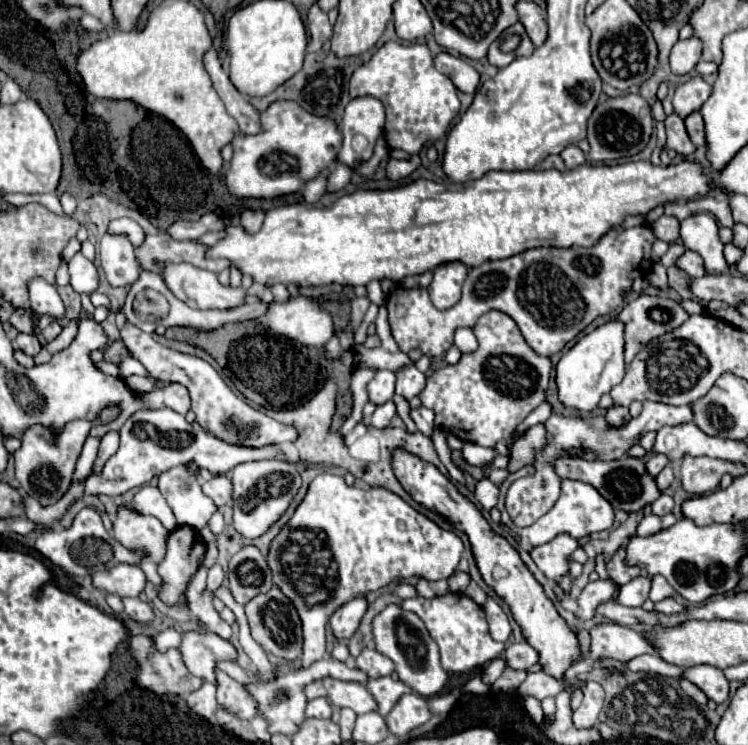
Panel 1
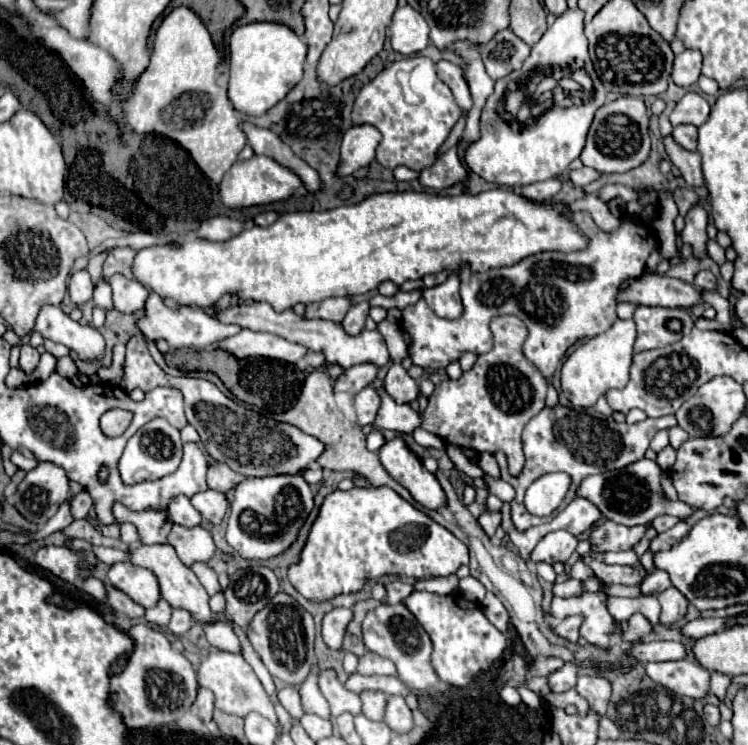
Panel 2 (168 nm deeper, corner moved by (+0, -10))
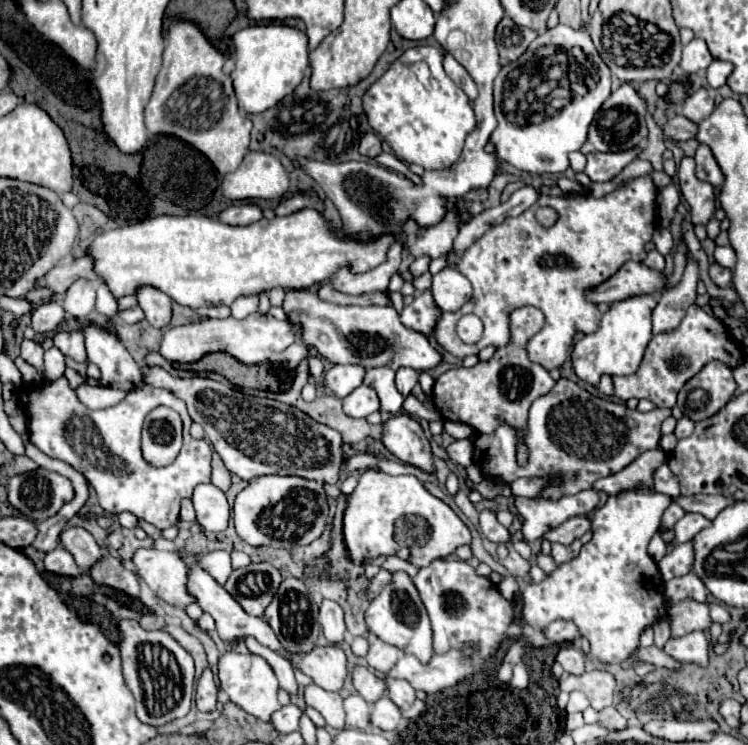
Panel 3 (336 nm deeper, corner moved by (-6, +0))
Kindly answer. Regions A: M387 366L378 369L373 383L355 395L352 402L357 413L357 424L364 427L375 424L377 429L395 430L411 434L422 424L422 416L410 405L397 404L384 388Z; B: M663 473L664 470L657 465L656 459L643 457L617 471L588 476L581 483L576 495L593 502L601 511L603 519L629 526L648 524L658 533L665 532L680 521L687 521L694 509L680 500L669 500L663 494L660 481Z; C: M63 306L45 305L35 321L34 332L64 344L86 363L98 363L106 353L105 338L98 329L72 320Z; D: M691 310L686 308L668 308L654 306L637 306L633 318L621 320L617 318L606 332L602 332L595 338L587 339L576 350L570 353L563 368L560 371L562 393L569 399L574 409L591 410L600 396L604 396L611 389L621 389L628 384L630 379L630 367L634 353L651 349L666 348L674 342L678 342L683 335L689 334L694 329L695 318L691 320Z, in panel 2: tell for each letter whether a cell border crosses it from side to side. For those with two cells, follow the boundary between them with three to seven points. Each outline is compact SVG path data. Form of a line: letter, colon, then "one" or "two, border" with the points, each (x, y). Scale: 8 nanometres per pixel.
A: two, border (369, 385), (376, 391), (380, 399), (374, 423)
B: two, border (679, 521), (673, 515), (661, 514), (657, 515), (650, 524)
C: one
D: two, border (633, 318), (637, 333), (633, 345), (634, 352)

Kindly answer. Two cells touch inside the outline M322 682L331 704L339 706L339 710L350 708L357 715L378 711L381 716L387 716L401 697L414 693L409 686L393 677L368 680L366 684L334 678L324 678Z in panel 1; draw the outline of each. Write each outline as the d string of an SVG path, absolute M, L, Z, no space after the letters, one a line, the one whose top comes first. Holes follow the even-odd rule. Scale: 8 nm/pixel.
M393 677L368 680L366 686L377 702L378 714L381 716L387 716L405 694L414 693L413 690L409 689L409 686Z
M324 678L322 682L327 690L329 702L339 706L339 710L350 708L357 715L378 711L377 702L367 690L366 684L334 680L334 678Z

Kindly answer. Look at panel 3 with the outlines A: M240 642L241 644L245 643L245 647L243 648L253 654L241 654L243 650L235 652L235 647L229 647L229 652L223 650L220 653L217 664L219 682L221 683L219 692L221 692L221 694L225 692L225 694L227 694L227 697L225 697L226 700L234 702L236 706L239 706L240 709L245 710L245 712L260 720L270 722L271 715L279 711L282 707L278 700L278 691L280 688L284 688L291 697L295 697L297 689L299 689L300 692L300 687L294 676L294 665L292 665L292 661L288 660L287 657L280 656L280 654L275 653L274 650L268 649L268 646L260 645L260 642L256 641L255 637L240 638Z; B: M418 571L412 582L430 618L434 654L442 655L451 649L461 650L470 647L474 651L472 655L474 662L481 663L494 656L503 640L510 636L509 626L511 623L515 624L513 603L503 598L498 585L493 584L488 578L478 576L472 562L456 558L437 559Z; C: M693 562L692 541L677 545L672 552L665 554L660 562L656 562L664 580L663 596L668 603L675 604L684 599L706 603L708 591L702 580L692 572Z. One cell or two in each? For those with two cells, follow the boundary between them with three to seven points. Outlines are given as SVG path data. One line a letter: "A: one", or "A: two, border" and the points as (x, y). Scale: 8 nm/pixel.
A: two, border (253, 654), (259, 655), (266, 662), (274, 673), (280, 687)
B: one
C: two, border (691, 571), (689, 570), (681, 575), (670, 577), (664, 581)

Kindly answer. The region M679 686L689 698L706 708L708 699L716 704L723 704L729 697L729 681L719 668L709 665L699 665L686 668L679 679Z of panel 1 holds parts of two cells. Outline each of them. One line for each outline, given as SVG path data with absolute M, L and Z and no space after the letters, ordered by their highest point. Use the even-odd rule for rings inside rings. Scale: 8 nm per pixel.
M699 665L686 668L683 677L696 684L703 693L716 704L723 704L729 697L729 681L719 668L709 665Z
M683 676L679 679L679 686L681 687L681 690L685 692L685 694L689 695L689 698L695 700L695 702L697 702L697 704L701 705L703 708L706 708L708 696L703 693L701 688L698 688L696 684L693 684L693 682L685 679Z

